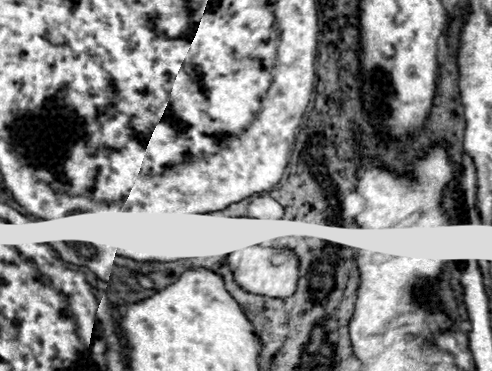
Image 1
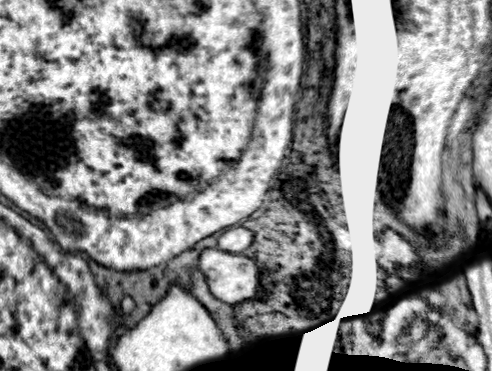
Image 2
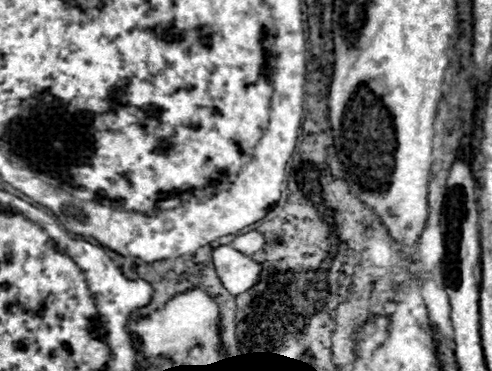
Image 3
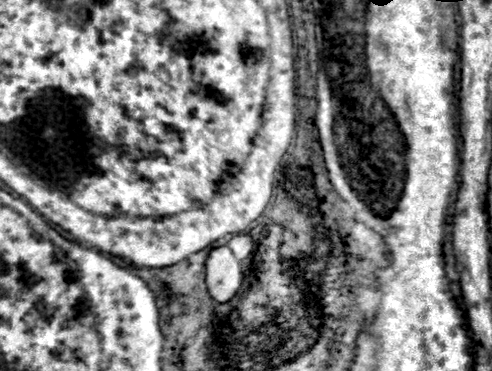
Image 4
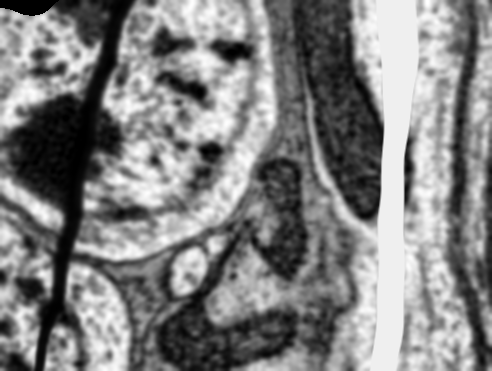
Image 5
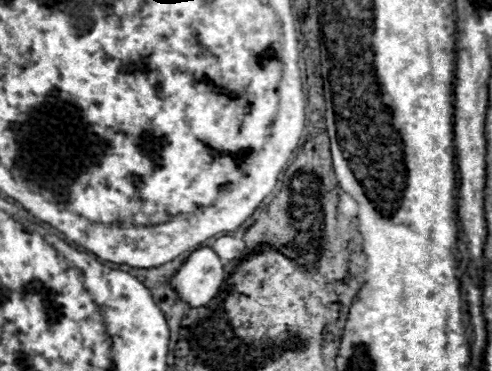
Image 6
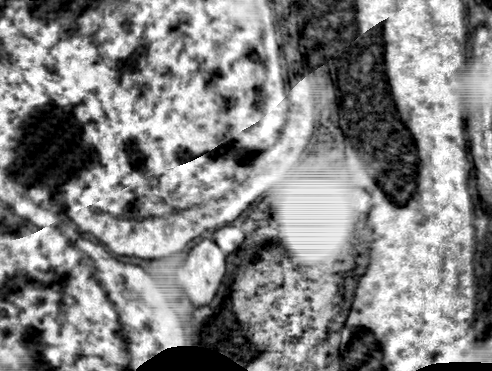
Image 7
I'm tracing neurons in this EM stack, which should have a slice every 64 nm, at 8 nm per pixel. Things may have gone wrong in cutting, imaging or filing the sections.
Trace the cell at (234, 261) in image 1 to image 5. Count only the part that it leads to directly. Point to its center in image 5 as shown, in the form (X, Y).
(188, 270)

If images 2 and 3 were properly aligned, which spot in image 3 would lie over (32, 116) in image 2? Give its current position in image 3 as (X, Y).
(47, 115)

